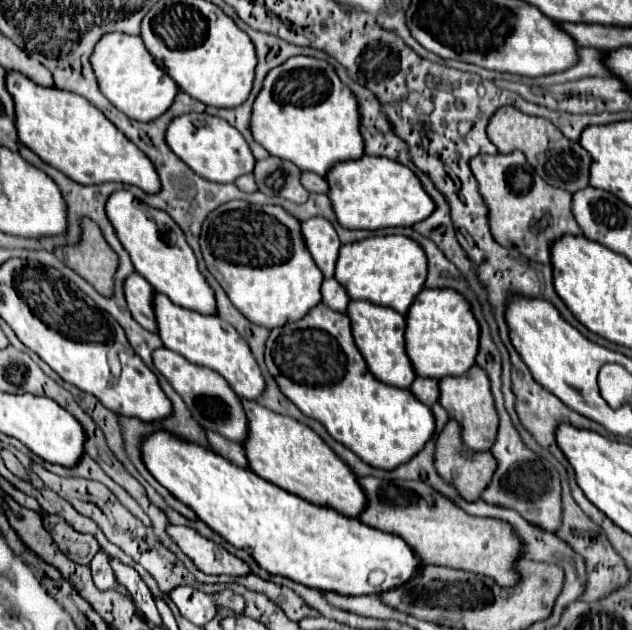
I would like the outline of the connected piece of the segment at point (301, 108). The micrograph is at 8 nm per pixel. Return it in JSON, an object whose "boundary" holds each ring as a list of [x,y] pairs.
{"boundary":[[[292,56],[268,72],[254,102],[250,130],[272,156],[286,158],[300,170],[320,176],[326,176],[338,162],[364,156],[358,100],[338,78],[334,66],[314,56]]]}

